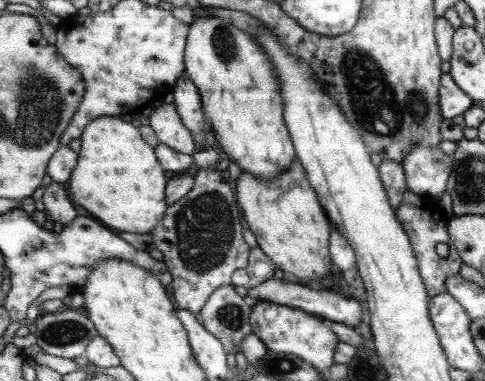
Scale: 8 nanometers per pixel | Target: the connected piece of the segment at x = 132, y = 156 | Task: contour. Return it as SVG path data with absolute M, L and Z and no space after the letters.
M102 116L86 127L81 138L82 150L79 164L72 175L68 187L76 204L88 208L96 218L104 220L112 229L134 234L150 234L154 226L162 224L162 218L167 213L164 202L164 188L167 188L166 172L159 163L155 147L150 148L143 138L140 138L138 128L121 117Z

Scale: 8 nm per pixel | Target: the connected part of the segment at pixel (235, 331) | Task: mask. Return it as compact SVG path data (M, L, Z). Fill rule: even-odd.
M232 284L225 285L217 289L211 294L210 298L200 310L202 316L202 324L208 332L213 333L223 344L224 349L228 349L227 354L237 354L241 352L242 340L245 340L248 334L252 333L252 327L249 321L249 316L252 314L253 306L250 306L244 300L244 297L235 292Z

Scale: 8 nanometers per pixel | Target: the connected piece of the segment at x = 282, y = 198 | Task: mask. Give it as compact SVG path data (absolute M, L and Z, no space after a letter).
M298 158L290 168L278 173L272 181L260 181L254 175L242 171L236 182L236 196L250 231L256 236L260 248L276 269L286 275L294 275L298 283L311 281L308 286L317 287L317 281L330 274L328 238L331 238L330 222L319 200L319 195L308 180L307 172Z

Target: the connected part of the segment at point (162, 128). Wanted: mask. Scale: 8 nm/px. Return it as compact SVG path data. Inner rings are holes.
M164 102L154 108L149 116L149 125L154 129L160 143L185 155L196 152L195 138L183 123L174 103Z

